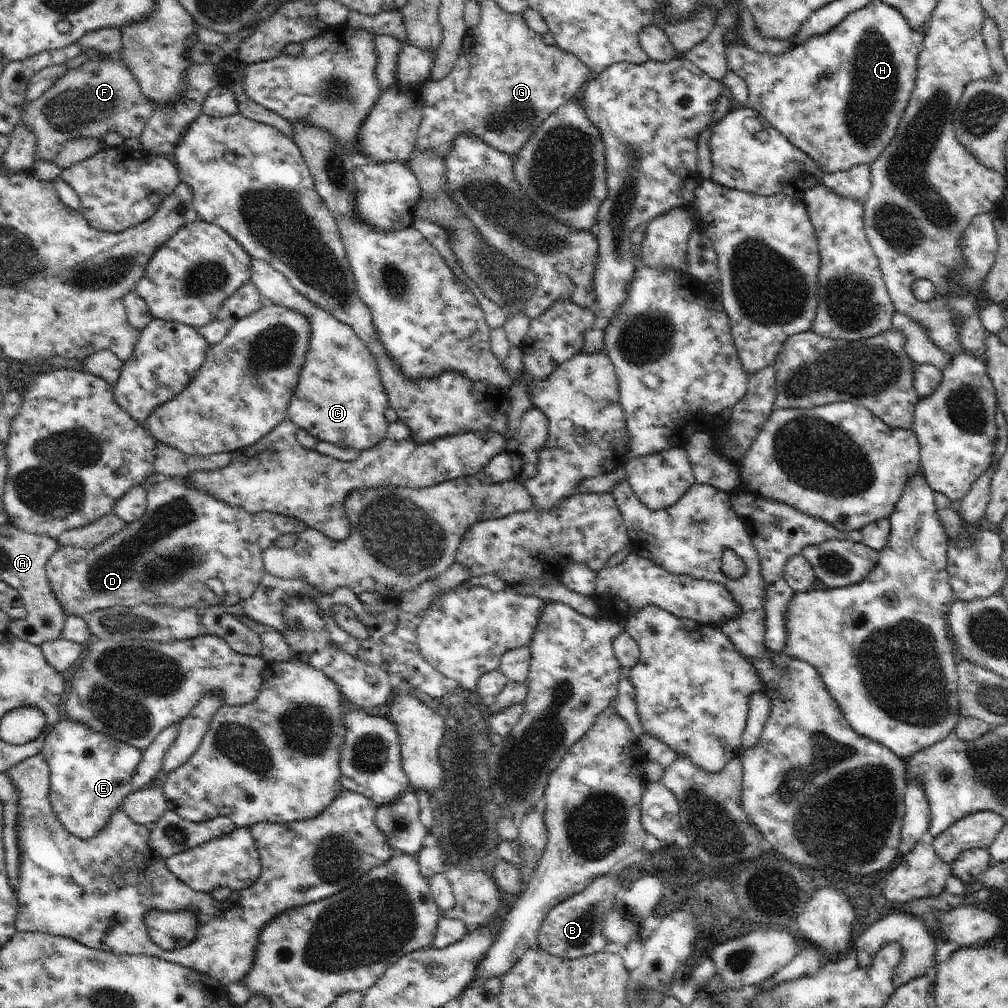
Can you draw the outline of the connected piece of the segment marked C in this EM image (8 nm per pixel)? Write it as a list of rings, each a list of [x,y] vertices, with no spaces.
[[[252,256],[249,269],[250,282],[257,286],[268,304],[278,303],[299,310],[311,324],[309,349],[286,409],[287,418],[318,441],[326,441],[343,449],[362,452],[376,446],[387,436],[389,422],[384,412],[389,407],[389,400],[373,354],[351,326],[312,304],[268,261]]]

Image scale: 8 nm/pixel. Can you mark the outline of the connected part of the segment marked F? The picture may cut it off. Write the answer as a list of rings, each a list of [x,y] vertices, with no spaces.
[[[116,56],[101,61],[86,61],[77,68],[68,70],[62,78],[59,78],[46,92],[43,92],[42,96],[24,104],[19,122],[34,133],[36,166],[36,163],[56,164],[56,157],[60,154],[65,142],[76,137],[100,139],[112,130],[116,131],[124,140],[138,139],[153,115],[153,110],[154,103],[145,100],[138,81],[133,77],[130,69],[127,69],[126,65]]]

